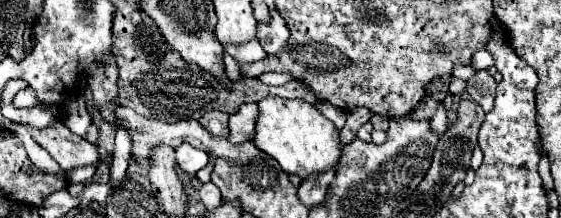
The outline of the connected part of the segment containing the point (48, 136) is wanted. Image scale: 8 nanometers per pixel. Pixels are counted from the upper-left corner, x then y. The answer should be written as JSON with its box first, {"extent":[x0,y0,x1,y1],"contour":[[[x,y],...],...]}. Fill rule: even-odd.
{"extent":[27,120,99,172],"contour":[[[59,120],[49,124],[45,130],[33,130],[29,126],[27,126],[27,130],[33,136],[33,140],[39,146],[43,146],[65,172],[69,172],[77,166],[97,164],[97,160],[99,160],[95,146],[89,144],[87,140],[83,140],[81,136],[73,134]]]}

